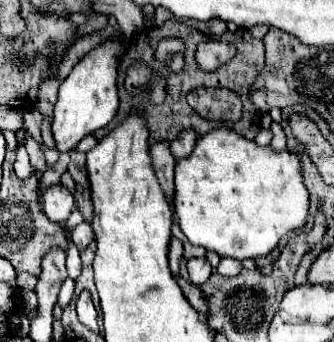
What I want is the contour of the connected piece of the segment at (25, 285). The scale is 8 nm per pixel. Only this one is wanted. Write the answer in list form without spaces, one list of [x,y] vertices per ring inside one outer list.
[[[21,272],[17,274],[16,283],[21,291],[34,291],[37,277],[26,272]]]

